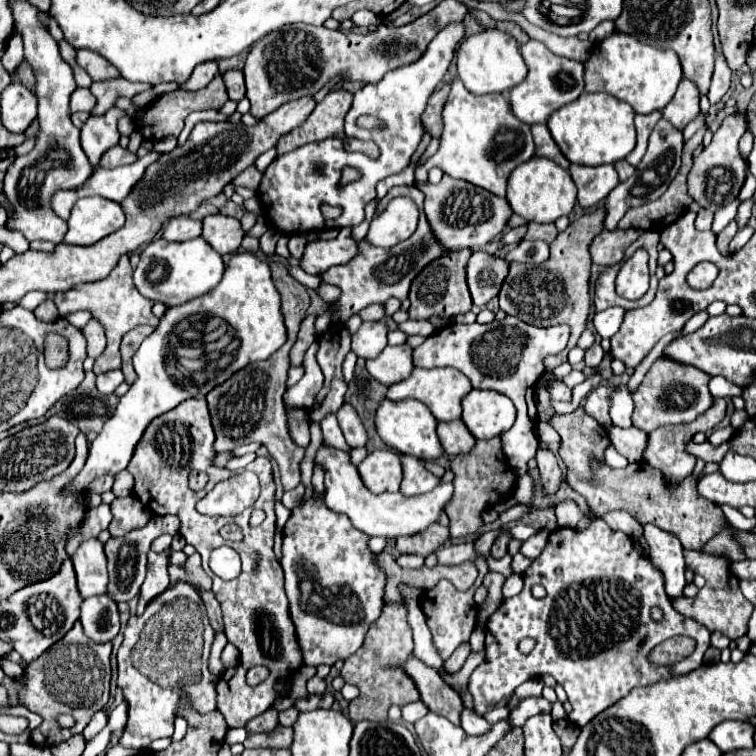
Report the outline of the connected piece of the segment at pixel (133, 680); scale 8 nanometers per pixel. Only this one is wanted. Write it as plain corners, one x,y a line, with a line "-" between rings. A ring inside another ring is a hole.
120,663
118,687
124,691
124,699
130,707
128,709
128,723
126,723
126,729
124,729
120,743
126,747
144,749
152,741
172,735
174,709
176,709
180,689
178,691
176,689
162,689
162,685
158,685
158,681
150,681
150,677
146,677
146,673
138,673
140,677
134,677
134,671
138,671
138,669
134,669
132,663
126,663
126,665

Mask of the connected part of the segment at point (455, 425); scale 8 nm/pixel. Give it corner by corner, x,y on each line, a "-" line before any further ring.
460,419
448,421
448,423
438,423
436,433
438,433
438,439
440,439
446,455
468,453
476,443
476,439
470,437
470,431
466,429
466,425
462,425

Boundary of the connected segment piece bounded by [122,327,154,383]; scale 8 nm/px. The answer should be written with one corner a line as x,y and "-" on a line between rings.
136,327
130,333
124,335
122,339
122,373
126,377
126,383
134,383
136,381
136,373
132,367
132,355
136,353
136,349
140,347
140,341
150,335
154,331
154,327

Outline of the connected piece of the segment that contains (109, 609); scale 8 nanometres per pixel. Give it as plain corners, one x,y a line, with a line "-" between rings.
96,595
82,601
80,623
92,641
112,641
120,631
120,613
108,595

